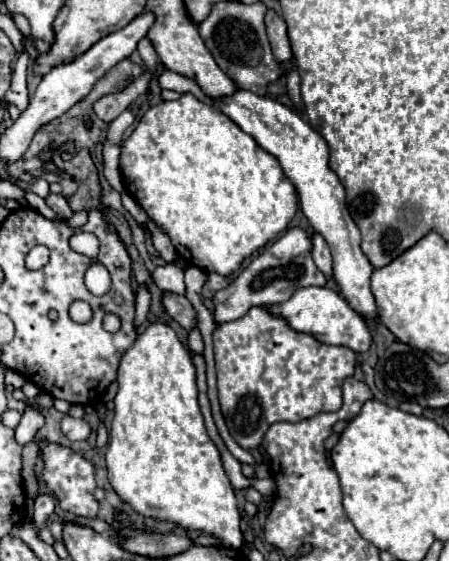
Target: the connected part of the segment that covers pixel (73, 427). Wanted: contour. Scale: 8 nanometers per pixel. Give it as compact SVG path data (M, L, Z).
M65 415L65 417L61 419L61 431L63 431L63 435L65 435L67 439L71 439L71 441L83 441L83 439L89 437L91 427L89 427L83 419L75 419L75 417Z

